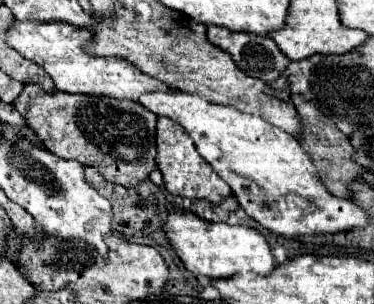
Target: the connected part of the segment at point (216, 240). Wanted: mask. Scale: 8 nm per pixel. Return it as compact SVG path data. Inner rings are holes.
M175 210L175 212L169 212L163 224L163 230L175 254L183 262L183 266L195 276L201 274L207 278L229 278L241 272L269 274L275 268L275 258L271 254L271 248L255 228L229 226L225 222L213 224L213 222L201 220L193 212Z

